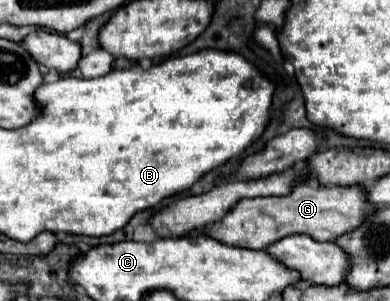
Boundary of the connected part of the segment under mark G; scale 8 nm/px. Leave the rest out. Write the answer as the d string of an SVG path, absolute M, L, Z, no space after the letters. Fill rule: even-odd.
M298 184L286 196L268 198L242 198L232 206L232 210L218 222L204 226L204 234L228 244L250 250L264 250L266 246L292 236L306 234L318 242L334 240L340 236L340 228L324 228L324 224L344 224L344 234L358 228L364 216L374 212L374 206L366 202L364 188L344 188L344 186L322 186L322 184Z

